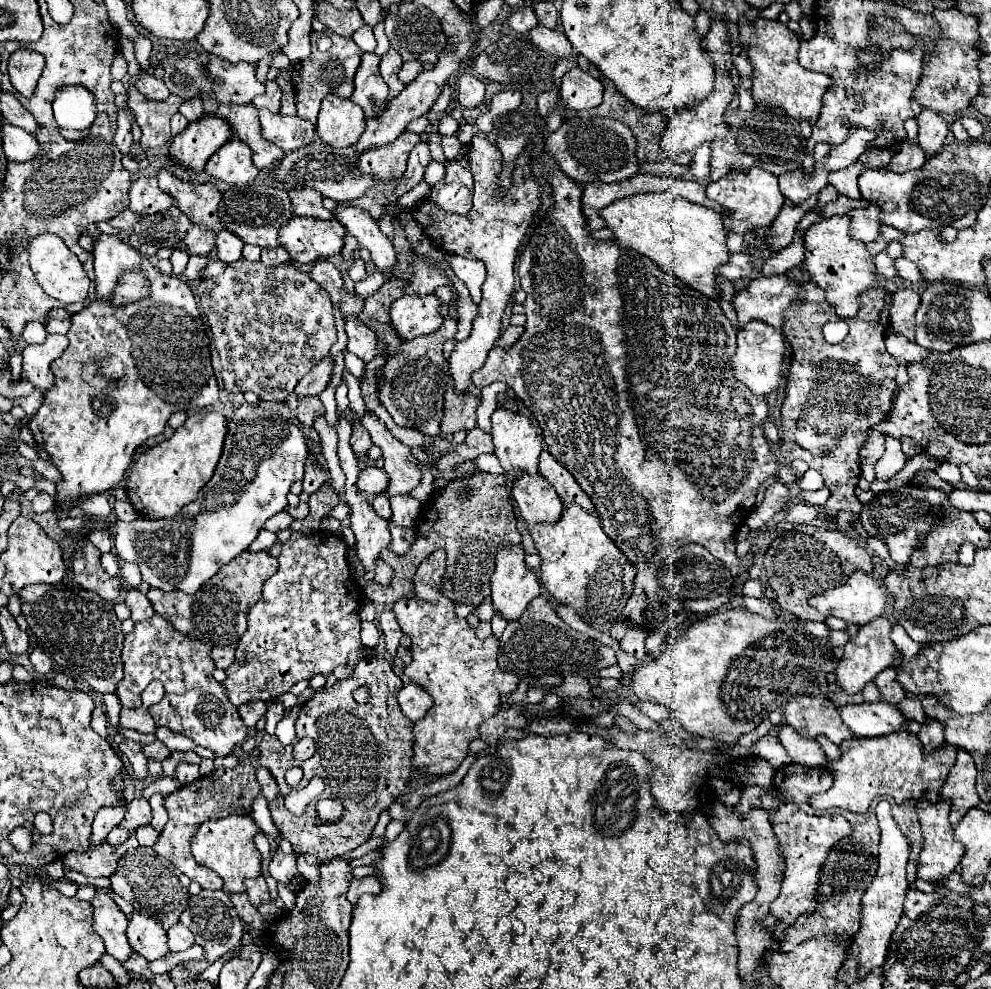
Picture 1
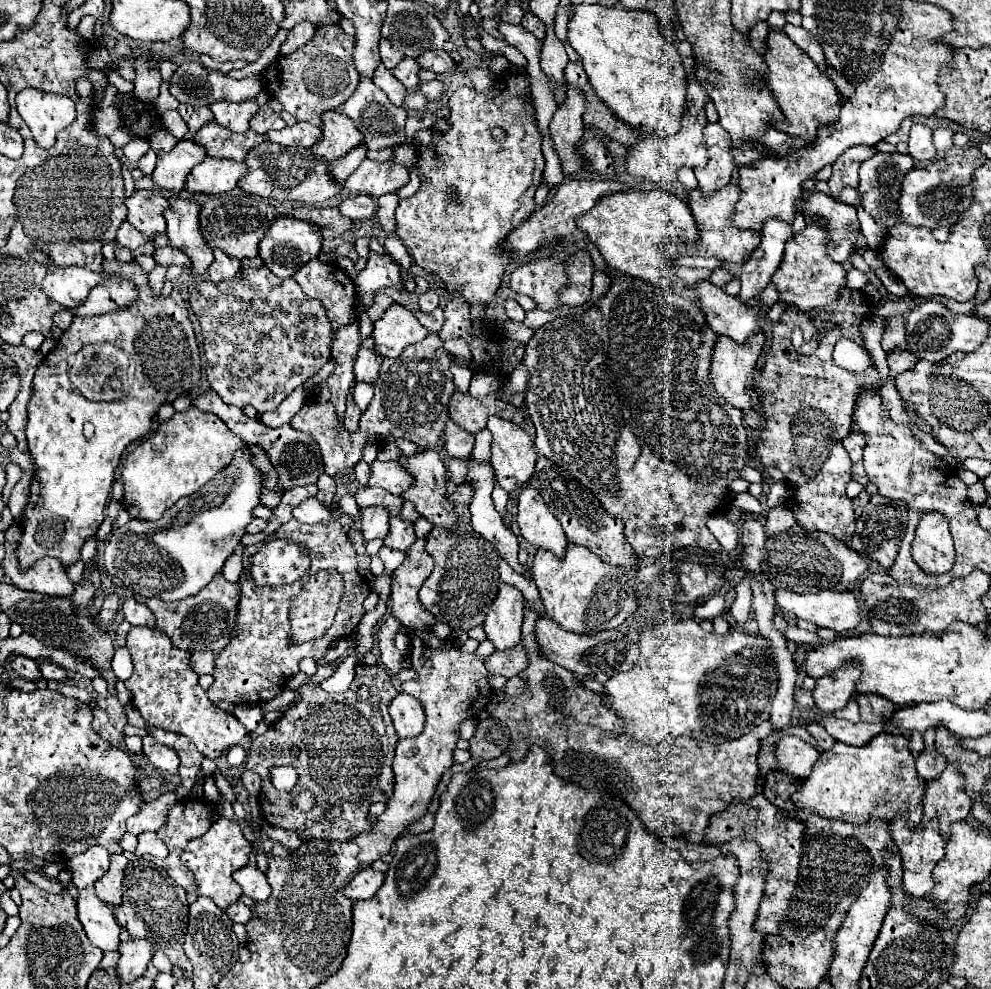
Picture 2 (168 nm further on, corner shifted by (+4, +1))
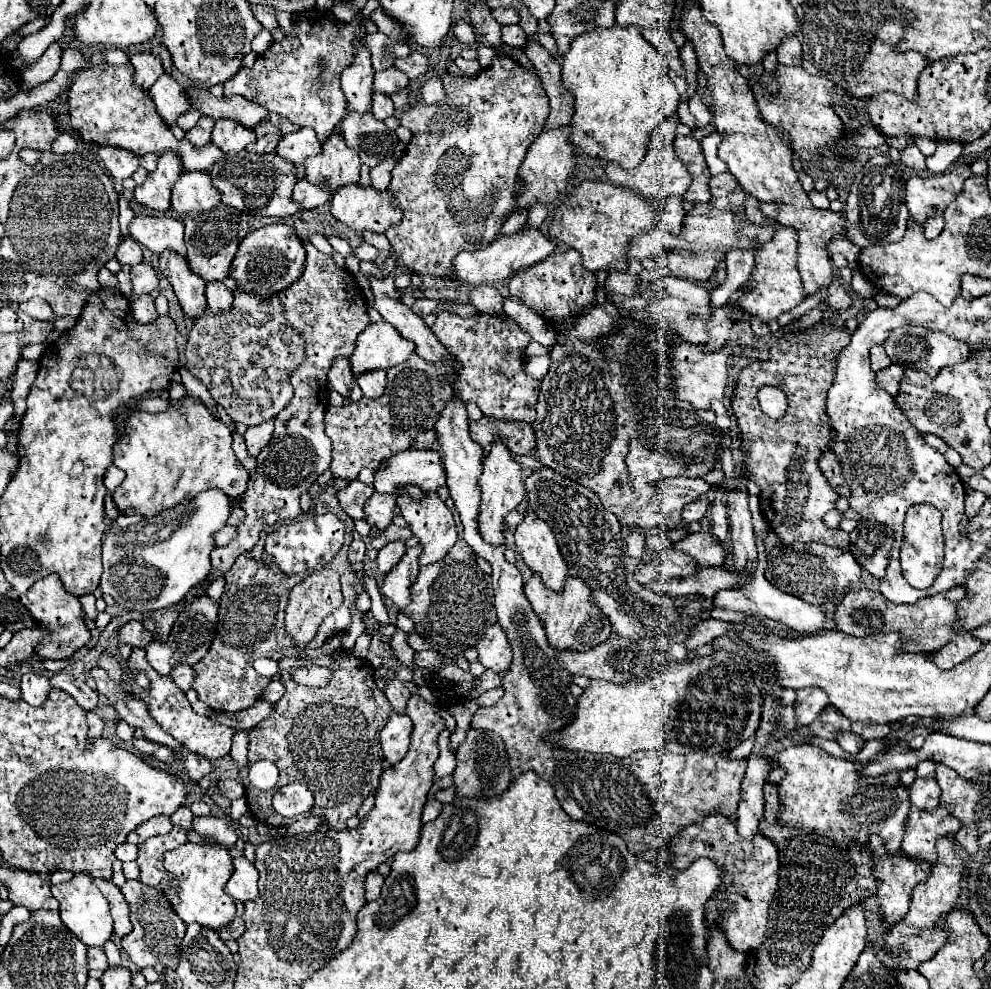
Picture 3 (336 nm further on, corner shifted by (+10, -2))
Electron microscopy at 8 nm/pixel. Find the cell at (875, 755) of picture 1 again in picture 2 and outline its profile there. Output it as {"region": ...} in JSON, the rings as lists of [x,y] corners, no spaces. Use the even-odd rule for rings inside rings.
{"region":[[[879,733],[863,747],[849,747],[839,741],[823,751],[813,765],[811,775],[803,781],[801,789],[791,795],[797,809],[809,809],[821,817],[863,825],[871,817],[891,821],[905,817],[907,827],[913,829],[921,823],[921,799],[925,781],[915,771],[915,757],[907,749],[909,741],[903,735]]]}

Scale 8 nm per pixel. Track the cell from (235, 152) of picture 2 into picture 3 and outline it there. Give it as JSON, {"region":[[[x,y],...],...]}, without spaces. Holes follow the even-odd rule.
{"region":[[[89,66],[83,68],[69,88],[69,126],[79,132],[83,140],[95,144],[119,146],[143,156],[147,152],[173,150],[179,154],[185,170],[207,170],[225,154],[217,144],[209,142],[205,146],[193,146],[187,138],[175,140],[171,128],[159,118],[149,92],[133,86],[133,66]]]}

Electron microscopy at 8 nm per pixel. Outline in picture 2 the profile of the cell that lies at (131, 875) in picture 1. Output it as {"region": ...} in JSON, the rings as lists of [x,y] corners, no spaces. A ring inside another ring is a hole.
{"region":[[[139,857],[129,861],[125,879],[123,879],[123,905],[117,909],[115,915],[123,929],[129,931],[133,939],[147,939],[153,949],[163,951],[173,967],[191,971],[191,963],[187,961],[187,955],[183,953],[183,937],[187,931],[187,893],[181,889],[181,885],[175,885],[167,873],[157,867],[155,863]]]}

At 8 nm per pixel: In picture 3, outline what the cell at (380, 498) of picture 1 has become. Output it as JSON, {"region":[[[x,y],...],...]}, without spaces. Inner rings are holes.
{"region":[[[353,480],[349,486],[345,486],[343,490],[337,492],[339,498],[339,506],[351,516],[351,518],[361,518],[361,510],[363,504],[375,494],[375,490],[359,480]]]}

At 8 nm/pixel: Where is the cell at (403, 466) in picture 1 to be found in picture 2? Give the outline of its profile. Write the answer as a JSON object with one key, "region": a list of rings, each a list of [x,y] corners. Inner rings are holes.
{"region":[[[425,449],[423,453],[417,453],[413,457],[401,457],[399,461],[415,477],[413,487],[409,487],[401,497],[407,499],[407,501],[413,501],[415,509],[419,511],[419,515],[423,519],[427,519],[431,525],[441,525],[441,527],[445,527],[449,531],[455,529],[457,527],[457,513],[453,511],[453,503],[447,501],[447,495],[445,495],[447,493],[447,487],[445,487],[447,471],[445,471],[445,465],[443,465],[439,453],[431,451],[431,449]]]}

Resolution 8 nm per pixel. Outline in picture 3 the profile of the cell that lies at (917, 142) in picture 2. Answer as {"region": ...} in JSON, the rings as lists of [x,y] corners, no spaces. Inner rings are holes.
{"region":[[[909,144],[901,150],[901,164],[907,168],[913,168],[917,172],[925,170],[925,156],[921,154],[921,150],[915,144]]]}

